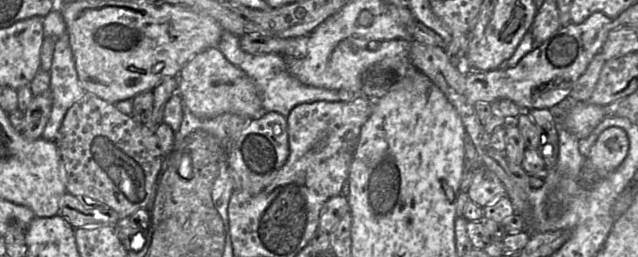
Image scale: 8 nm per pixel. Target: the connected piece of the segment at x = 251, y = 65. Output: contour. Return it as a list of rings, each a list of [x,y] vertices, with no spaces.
[[[224,30],[217,48],[230,63],[245,72],[257,85],[262,98],[263,112],[277,112],[287,117],[291,110],[299,104],[313,103],[316,101],[340,101],[339,92],[337,90],[318,88],[300,82],[288,70],[283,55],[276,53],[253,55],[243,51],[240,47],[239,36],[237,35]]]

